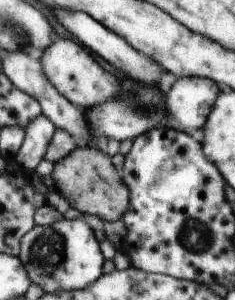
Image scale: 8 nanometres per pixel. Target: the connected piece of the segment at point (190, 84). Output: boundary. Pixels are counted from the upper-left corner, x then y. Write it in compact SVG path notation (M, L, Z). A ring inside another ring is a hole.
M179 77L170 90L162 93L164 98L164 113L170 115L175 125L182 129L202 129L207 123L208 116L211 115L212 108L215 107L215 101L219 99L218 87L212 79L200 79L200 77Z

